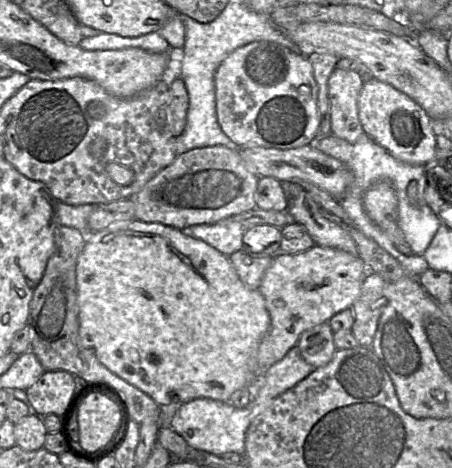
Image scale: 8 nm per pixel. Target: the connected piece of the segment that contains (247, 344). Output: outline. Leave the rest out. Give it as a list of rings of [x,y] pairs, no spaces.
[[[133,219],[129,222],[123,222],[113,224],[112,226],[91,232],[87,235],[87,241],[85,247],[78,257],[76,265],[76,282],[77,282],[77,304],[78,304],[78,320],[79,320],[79,336],[83,346],[92,349],[95,352],[97,359],[111,372],[137,387],[148,396],[150,396],[160,407],[162,408],[176,408],[181,404],[185,404],[194,399],[207,398],[222,402],[227,402],[231,395],[244,387],[251,386],[253,392],[256,389],[257,379],[255,375],[251,376],[251,358],[254,357],[258,345],[262,338],[266,335],[270,328],[270,315],[265,305],[265,299],[258,289],[252,289],[247,287],[239,278],[235,268],[231,264],[229,257],[219,252],[214,247],[210,246],[201,239],[193,237],[188,231],[183,231],[175,227],[165,225],[159,222],[144,222],[137,219]]]

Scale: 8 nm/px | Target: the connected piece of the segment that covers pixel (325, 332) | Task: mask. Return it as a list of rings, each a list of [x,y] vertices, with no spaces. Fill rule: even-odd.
[[[328,322],[304,331],[296,344],[303,359],[315,369],[328,364],[337,350]]]

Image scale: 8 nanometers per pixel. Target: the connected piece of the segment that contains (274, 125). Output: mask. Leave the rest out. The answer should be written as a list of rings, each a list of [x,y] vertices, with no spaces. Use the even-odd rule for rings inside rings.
[[[255,41],[229,54],[218,66],[215,76],[217,120],[236,148],[264,147],[293,149],[313,145],[318,137],[318,86],[309,59],[269,41]]]

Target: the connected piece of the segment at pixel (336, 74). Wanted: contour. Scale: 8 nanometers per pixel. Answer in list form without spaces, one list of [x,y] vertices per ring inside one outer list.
[[[335,68],[328,79],[331,132],[356,142],[365,132],[358,116],[358,96],[364,80],[355,70]]]

